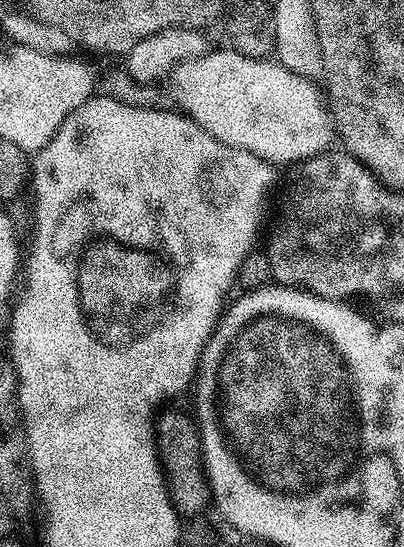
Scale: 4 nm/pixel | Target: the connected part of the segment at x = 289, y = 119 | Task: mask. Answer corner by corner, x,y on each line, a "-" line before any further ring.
216,47
176,66
170,74
171,81
176,101
181,105
177,106
211,137
218,139
218,143
250,151
250,155
258,155
258,159
269,161
274,167
291,167
298,161
305,161
308,157
325,152
331,146
328,144
332,137
334,141
334,122
321,90
316,90
309,78
299,77
275,60
247,57

